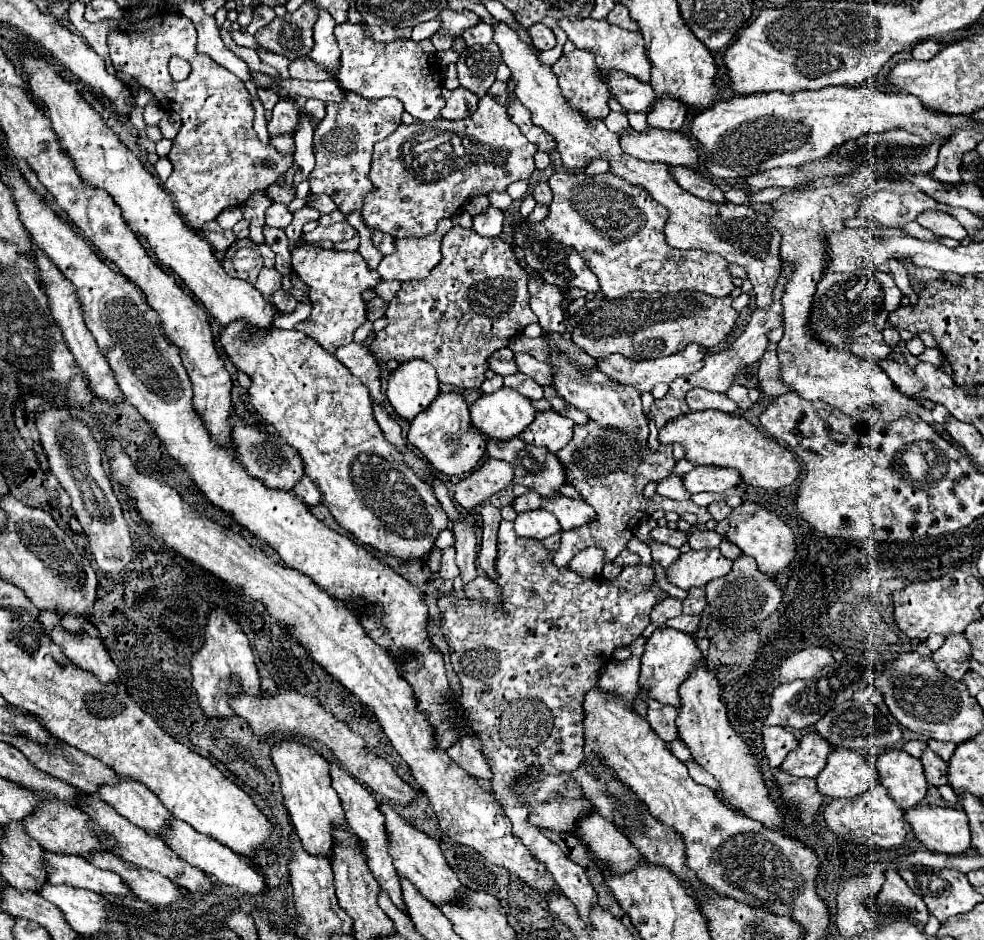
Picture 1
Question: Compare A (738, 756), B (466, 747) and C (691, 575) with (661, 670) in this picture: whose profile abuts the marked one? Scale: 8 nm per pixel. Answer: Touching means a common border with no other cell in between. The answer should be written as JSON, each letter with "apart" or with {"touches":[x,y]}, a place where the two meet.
{"A":{"touches":[683,681]},"B":"apart","C":"apart"}

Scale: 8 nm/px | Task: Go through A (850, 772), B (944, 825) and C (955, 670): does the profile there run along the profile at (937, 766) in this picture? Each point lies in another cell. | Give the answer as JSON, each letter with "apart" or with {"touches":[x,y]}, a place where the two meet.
{"A":"apart","B":"apart","C":"apart"}

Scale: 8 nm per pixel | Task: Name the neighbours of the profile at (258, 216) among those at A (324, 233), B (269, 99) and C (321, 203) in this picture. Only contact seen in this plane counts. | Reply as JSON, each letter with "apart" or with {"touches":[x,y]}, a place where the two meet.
{"A":"apart","B":"apart","C":"apart"}

